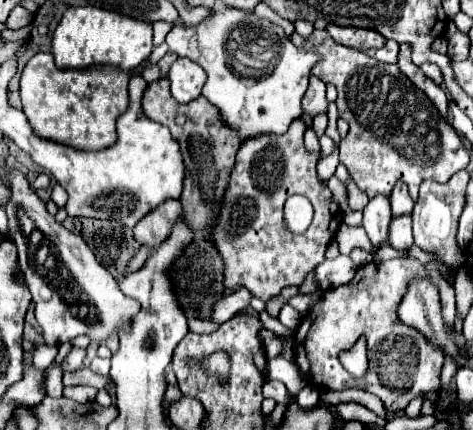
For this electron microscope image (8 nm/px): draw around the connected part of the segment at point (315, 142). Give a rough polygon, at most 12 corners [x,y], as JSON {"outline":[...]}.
{"outline":[[311,127],[304,134],[304,145],[311,154],[320,152],[319,140]]}

